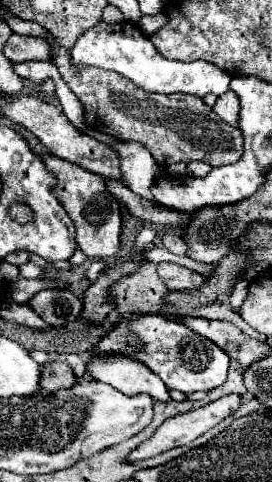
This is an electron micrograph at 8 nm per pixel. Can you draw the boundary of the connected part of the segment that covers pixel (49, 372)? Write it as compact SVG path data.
M51 361L47 365L43 365L41 369L41 387L49 393L59 391L59 389L69 389L73 385L77 385L77 377L71 371L71 367L67 363L59 363L59 361Z

